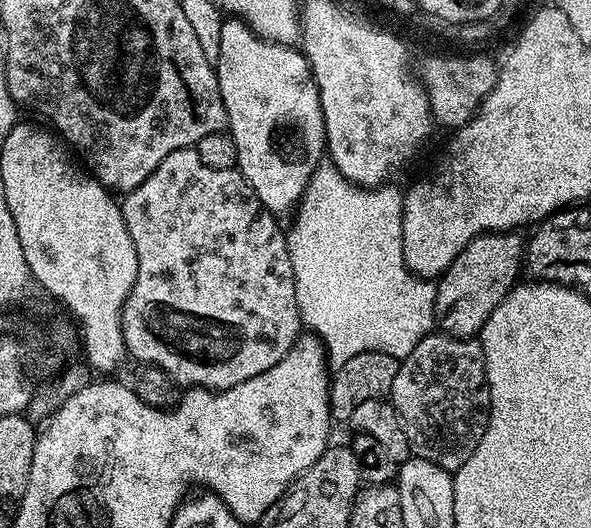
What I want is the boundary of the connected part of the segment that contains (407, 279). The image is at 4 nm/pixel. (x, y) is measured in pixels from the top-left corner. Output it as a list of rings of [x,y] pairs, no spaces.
[[[321,162],[316,167],[304,195],[300,197],[299,204],[294,209],[296,221],[292,224],[292,229],[287,229],[286,239],[288,241],[288,253],[290,262],[294,270],[294,290],[296,291],[296,301],[300,318],[305,329],[310,330],[311,335],[324,343],[324,351],[328,358],[328,363],[333,369],[341,368],[354,354],[366,354],[367,352],[381,352],[390,354],[395,360],[401,361],[405,356],[418,346],[418,342],[423,336],[429,335],[436,324],[436,284],[431,279],[423,276],[415,276],[406,266],[406,258],[402,250],[402,214],[404,213],[404,198],[398,191],[391,192],[388,186],[380,186],[375,190],[369,187],[361,187],[347,180],[331,162]]]

